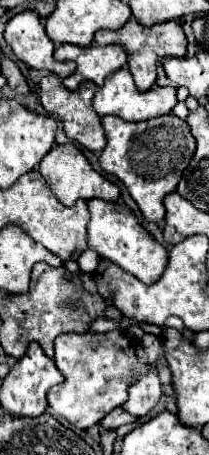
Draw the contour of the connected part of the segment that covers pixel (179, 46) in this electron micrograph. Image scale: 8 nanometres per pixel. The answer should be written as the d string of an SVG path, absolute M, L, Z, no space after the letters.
M130 18L126 22L126 26L116 30L116 32L112 32L112 30L96 32L94 40L100 46L118 44L118 46L122 46L128 52L128 68L130 68L130 72L134 76L134 82L136 82L136 88L140 92L146 92L146 90L150 90L154 86L154 82L156 82L156 66L158 66L160 60L164 60L164 58L184 58L186 56L186 48L188 48L184 30L182 30L178 20L156 24L156 26L152 26L148 30L146 26L142 26L134 18Z

